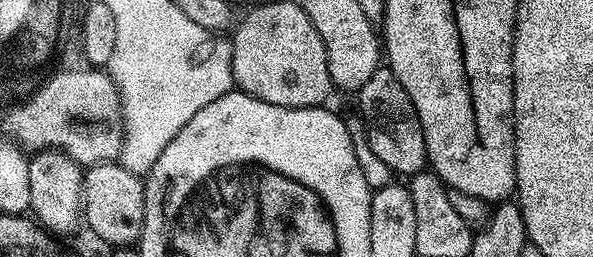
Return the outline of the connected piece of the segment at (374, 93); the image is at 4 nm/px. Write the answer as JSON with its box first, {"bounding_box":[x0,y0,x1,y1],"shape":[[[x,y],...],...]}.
{"bounding_box":[357,66,427,178],"shape":[[[379,66],[364,82],[362,88],[357,89],[358,108],[362,111],[362,120],[366,141],[372,146],[372,152],[386,166],[391,173],[409,178],[427,167],[426,143],[424,130],[420,126],[420,118],[416,114],[416,106],[412,106],[412,98],[408,98],[408,90],[400,86],[400,78],[389,66]]]}

